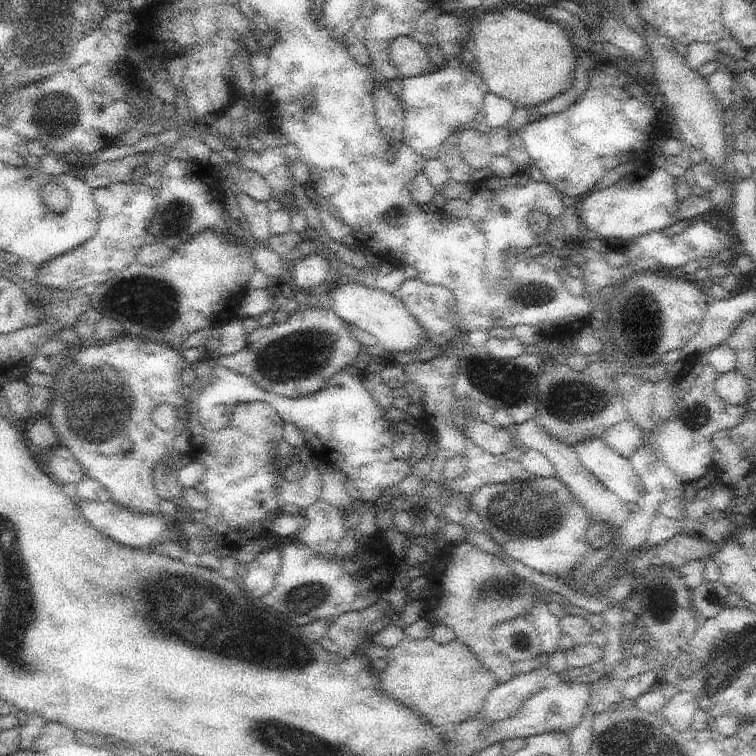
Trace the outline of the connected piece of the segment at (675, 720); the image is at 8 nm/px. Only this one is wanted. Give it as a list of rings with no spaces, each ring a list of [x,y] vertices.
[[[679,690],[662,709],[666,722],[677,730],[684,732],[692,727],[695,712],[699,709],[698,699],[690,691]]]

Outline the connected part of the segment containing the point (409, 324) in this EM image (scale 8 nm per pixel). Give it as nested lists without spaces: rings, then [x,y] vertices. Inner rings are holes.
[[[359,282],[334,284],[328,294],[332,300],[332,309],[344,322],[366,330],[376,336],[379,346],[382,346],[389,357],[390,352],[409,352],[425,346],[428,335],[420,323],[406,310],[404,303],[393,294],[382,292],[375,286],[364,286]]]

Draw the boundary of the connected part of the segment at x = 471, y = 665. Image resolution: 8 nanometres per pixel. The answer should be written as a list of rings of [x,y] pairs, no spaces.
[[[405,636],[394,647],[388,649],[386,670],[379,673],[379,690],[388,697],[395,698],[404,706],[410,706],[424,714],[422,718],[434,729],[435,733],[443,735],[446,731],[457,729],[465,720],[480,716],[482,707],[488,695],[496,688],[494,675],[472,654],[472,651],[458,639],[441,645],[432,637],[415,639]]]

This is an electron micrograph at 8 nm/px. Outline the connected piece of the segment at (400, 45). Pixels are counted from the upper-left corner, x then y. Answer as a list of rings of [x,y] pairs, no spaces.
[[[400,35],[390,43],[389,55],[394,66],[397,66],[399,77],[420,77],[434,68],[426,50],[411,35]]]

